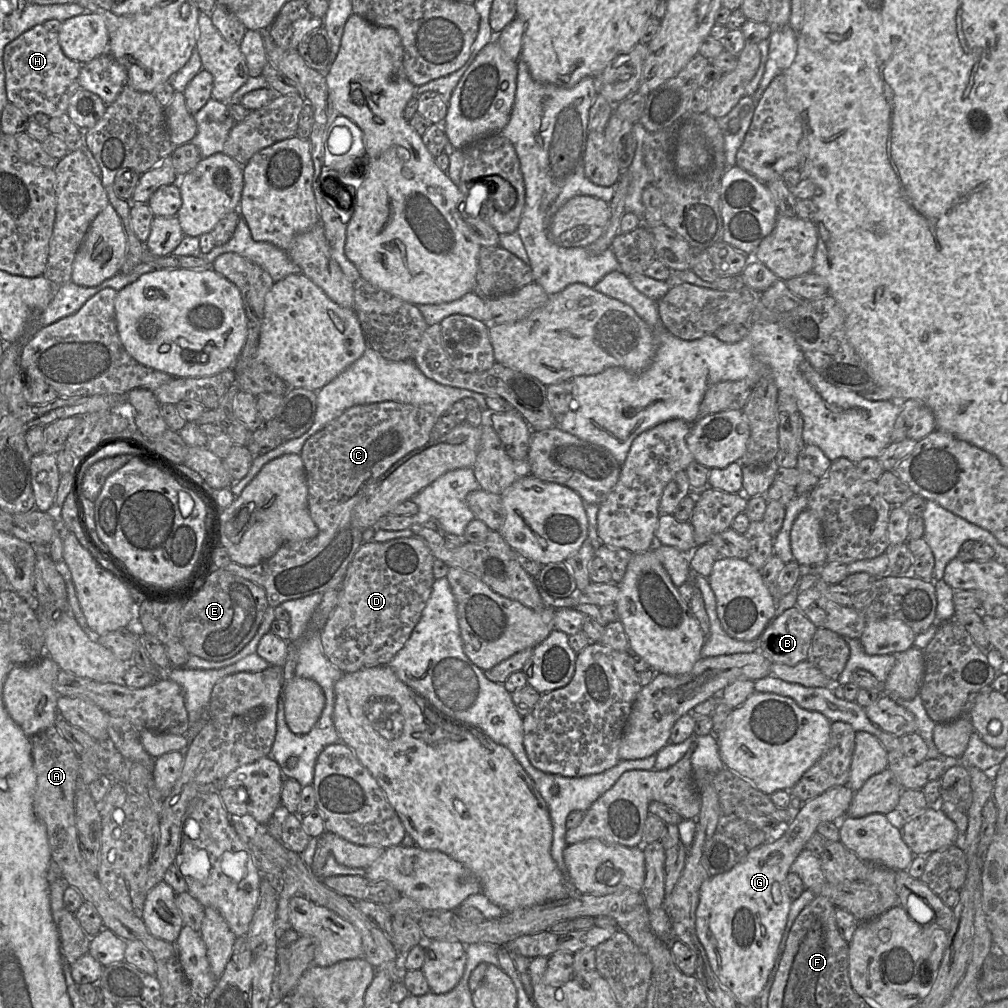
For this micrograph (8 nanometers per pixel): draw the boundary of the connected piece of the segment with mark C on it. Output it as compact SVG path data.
M394 401L373 403L368 405L357 405L344 411L339 417L337 417L332 422L330 422L326 427L324 427L322 430L318 431L313 436L311 436L304 443L300 453L300 457L304 464L306 480L307 480L308 510L313 522L318 528L317 536L312 539L307 539L302 541L286 542L277 550L277 552L272 557L264 560L263 562L255 566L243 566L233 561L230 561L230 563L228 563L225 566L225 568L219 568L219 569L225 569L237 576L240 576L244 579L247 579L263 587L266 591L266 596L267 596L267 601L269 603L269 606L274 608L281 605L285 601L296 600L309 595L313 595L315 593L324 593L330 589L338 588L341 585L346 575L349 564L351 563L354 555L356 554L356 552L358 551L358 549L363 543L362 541L363 532L361 532L360 528L356 526L354 522L354 508L357 505L357 503L361 500L364 494L365 487L371 482L381 477L383 474L385 474L398 460L403 458L405 455L407 455L408 453L410 453L411 451L417 448L424 446L431 439L431 432L433 426L435 425L439 417L440 416L437 416L437 412L433 405L417 406L411 404L398 403Z

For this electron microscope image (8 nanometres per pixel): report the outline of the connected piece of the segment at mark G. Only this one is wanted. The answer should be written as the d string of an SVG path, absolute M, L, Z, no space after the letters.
M847 785L834 786L802 803L794 819L785 827L781 827L777 838L749 850L746 857L733 868L709 876L702 883L696 909L696 934L705 949L712 971L721 985L731 992L737 1004L758 1000L774 966L792 902L786 881L790 866L820 823L839 822L847 815L854 793Z

